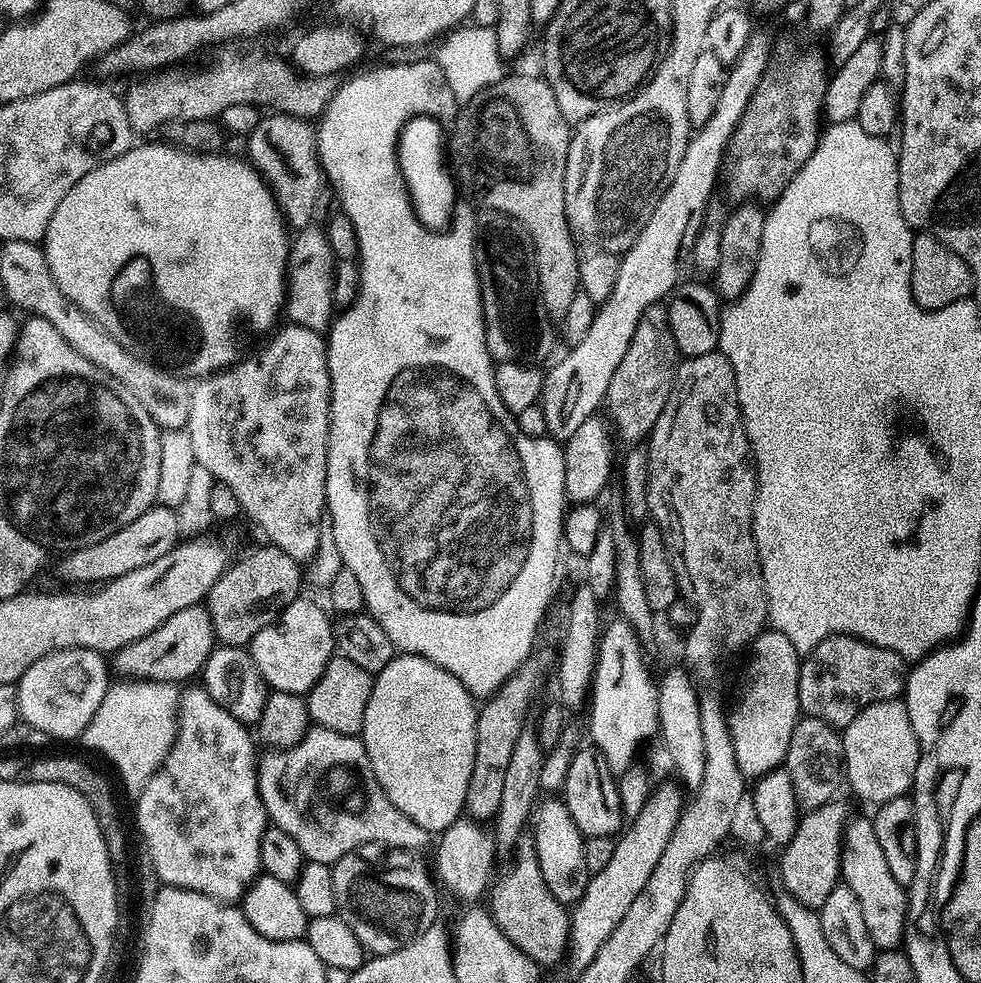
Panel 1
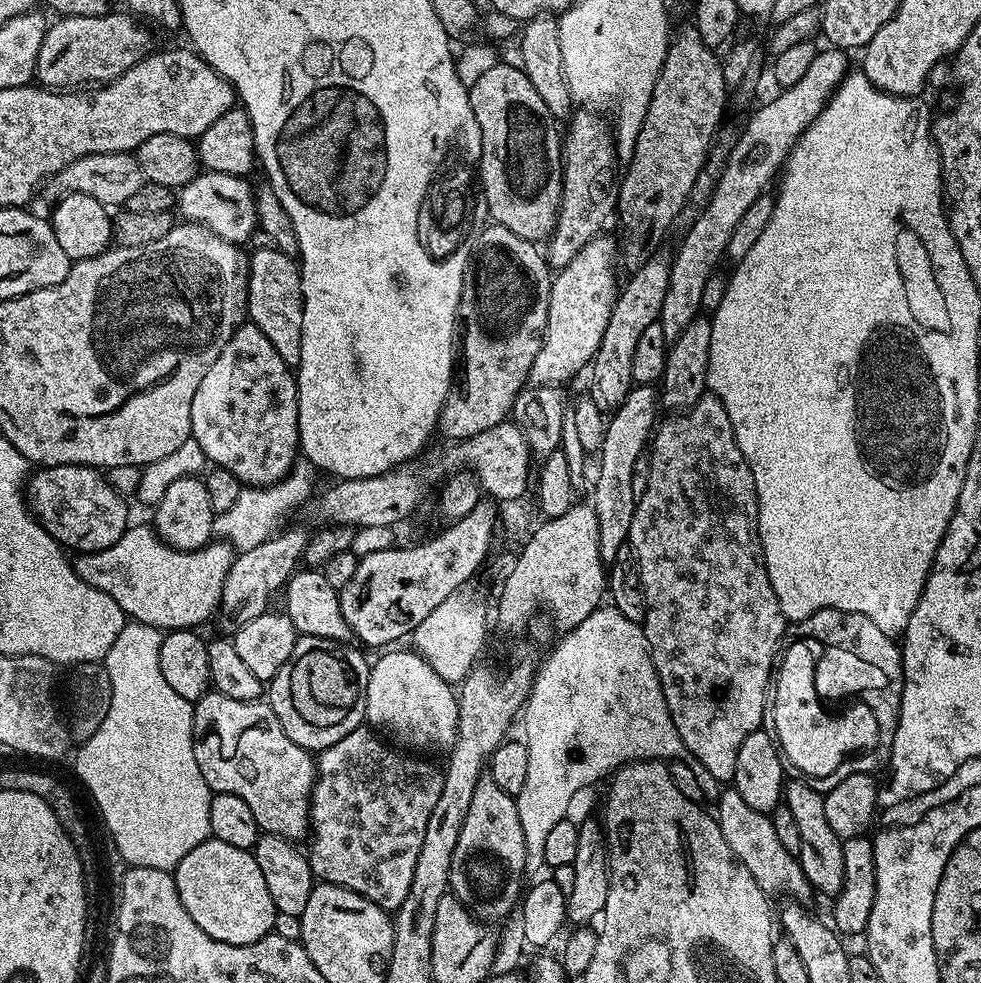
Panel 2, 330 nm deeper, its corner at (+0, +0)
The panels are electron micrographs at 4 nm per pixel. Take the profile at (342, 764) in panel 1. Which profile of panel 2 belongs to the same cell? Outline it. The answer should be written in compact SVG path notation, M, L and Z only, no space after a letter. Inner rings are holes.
M210 690L195 701L193 710L194 759L206 786L213 793L234 794L250 806L261 833L293 842L310 832L312 788L316 785L316 760L282 730L282 722L268 703L238 702Z

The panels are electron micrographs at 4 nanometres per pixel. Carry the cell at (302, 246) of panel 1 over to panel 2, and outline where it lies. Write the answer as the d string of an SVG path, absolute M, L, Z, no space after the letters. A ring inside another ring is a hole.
M263 246L251 253L248 262L248 314L247 319L266 338L270 338L274 350L290 366L299 365L302 358L302 286L300 266L293 257L279 252L277 248Z

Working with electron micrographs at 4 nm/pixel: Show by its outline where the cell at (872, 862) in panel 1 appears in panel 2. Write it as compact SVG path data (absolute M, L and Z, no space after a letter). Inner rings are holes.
M789 779L784 786L782 804L789 808L798 826L801 839L801 850L798 855L802 874L806 874L808 884L813 893L829 898L840 895L842 890L842 841L834 830L830 830L830 822L826 822L826 806L821 792L808 785L807 779Z

